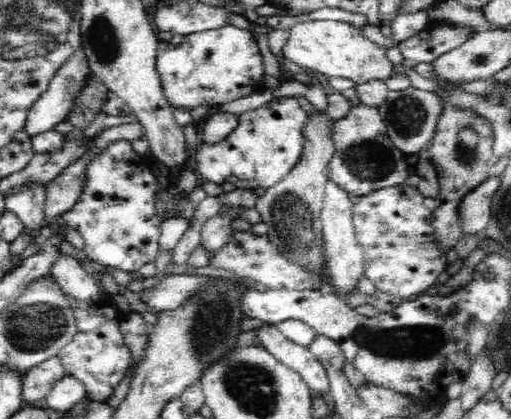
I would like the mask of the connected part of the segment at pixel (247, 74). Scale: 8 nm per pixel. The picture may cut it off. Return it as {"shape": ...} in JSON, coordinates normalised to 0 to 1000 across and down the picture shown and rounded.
{"shape":[[[448,57],[419,72],[376,79],[352,107],[313,98],[305,131],[305,167],[313,179],[325,236],[333,243],[339,265],[362,255],[374,265],[387,251],[405,251],[413,267],[438,246],[481,232],[495,217],[524,210],[515,200],[519,179],[515,136],[493,69],[466,69]]]}

